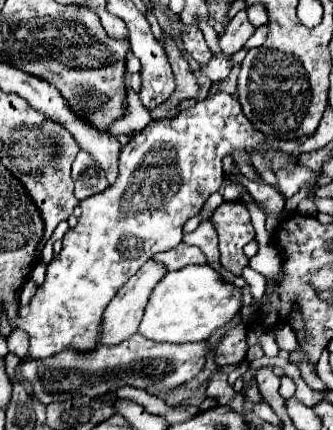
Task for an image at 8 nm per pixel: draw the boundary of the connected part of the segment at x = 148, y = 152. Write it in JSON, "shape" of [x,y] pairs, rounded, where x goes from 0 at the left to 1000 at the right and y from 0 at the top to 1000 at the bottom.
{"shape":[[[628,214],[628,223],[586,247],[550,256],[526,279],[459,279],[417,312],[393,316],[387,335],[369,340],[357,363],[357,414],[351,423],[243,470],[243,507],[189,553],[183,586],[141,614],[135,656],[111,670],[87,707],[57,712],[51,763],[75,767],[93,786],[87,833],[147,833],[189,809],[213,805],[231,814],[273,814],[297,805],[297,753],[315,712],[333,702],[345,679],[471,586],[526,577],[550,553],[550,521],[592,502],[628,451],[661,442],[676,419],[664,372],[700,349],[778,344],[814,372],[820,400],[832,405],[844,451],[874,460],[898,447],[916,423],[952,419],[952,405],[898,377],[868,377],[862,358],[814,358],[790,344],[796,312],[772,307],[736,274],[724,242],[676,214]]]}

